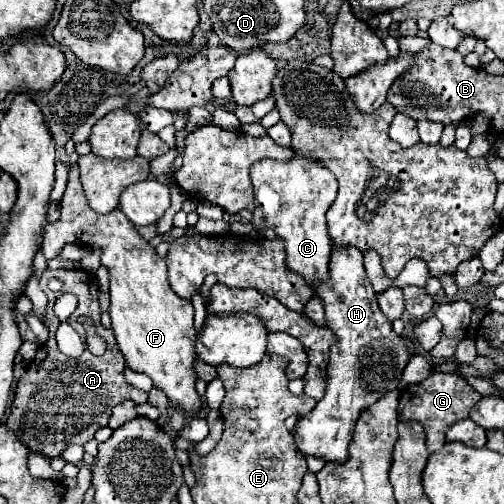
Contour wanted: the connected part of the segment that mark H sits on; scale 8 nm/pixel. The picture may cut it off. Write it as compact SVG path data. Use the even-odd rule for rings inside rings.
M333 246L329 276L315 284L315 294L323 300L327 328L335 334L335 344L327 366L325 396L297 422L293 436L301 454L313 454L327 462L345 462L357 416L361 416L363 408L399 388L401 372L411 356L405 340L393 332L391 322L377 306L373 286L363 268L363 254L357 248Z

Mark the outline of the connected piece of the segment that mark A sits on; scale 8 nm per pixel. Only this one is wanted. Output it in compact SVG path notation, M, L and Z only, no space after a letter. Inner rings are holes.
M45 270L41 276L41 288L45 290L49 304L45 308L45 326L49 328L49 340L37 350L43 358L33 358L29 362L29 368L25 376L19 378L17 388L15 388L15 398L11 406L11 416L7 418L9 430L15 432L15 436L25 442L25 446L31 452L41 452L43 456L49 458L59 458L61 452L65 450L67 444L85 444L93 438L93 434L107 426L107 420L111 416L113 406L117 406L121 400L131 398L137 404L147 402L147 392L131 386L125 380L125 360L121 356L121 350L117 348L115 336L111 330L101 326L101 312L99 312L99 302L97 302L97 292L99 284L97 278L89 272L83 270ZM49 278L61 278L63 290L61 292L71 292L79 298L77 310L67 318L71 326L81 334L85 332L85 326L77 322L77 316L87 316L93 320L93 326L97 334L107 342L107 352L103 356L91 354L87 348L79 358L69 358L59 352L57 342L55 342L55 330L59 326L59 318L53 312L53 304L59 298L59 294L51 292L47 282ZM39 370L39 376L37 376ZM61 402L63 408L61 408Z

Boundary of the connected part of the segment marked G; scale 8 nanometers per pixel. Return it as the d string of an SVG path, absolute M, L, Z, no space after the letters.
M431 374L421 384L413 384L401 392L397 416L399 422L419 422L425 428L425 444L429 454L439 452L445 446L445 432L453 422L467 418L469 410L477 404L479 392L475 392L471 385L456 374Z

